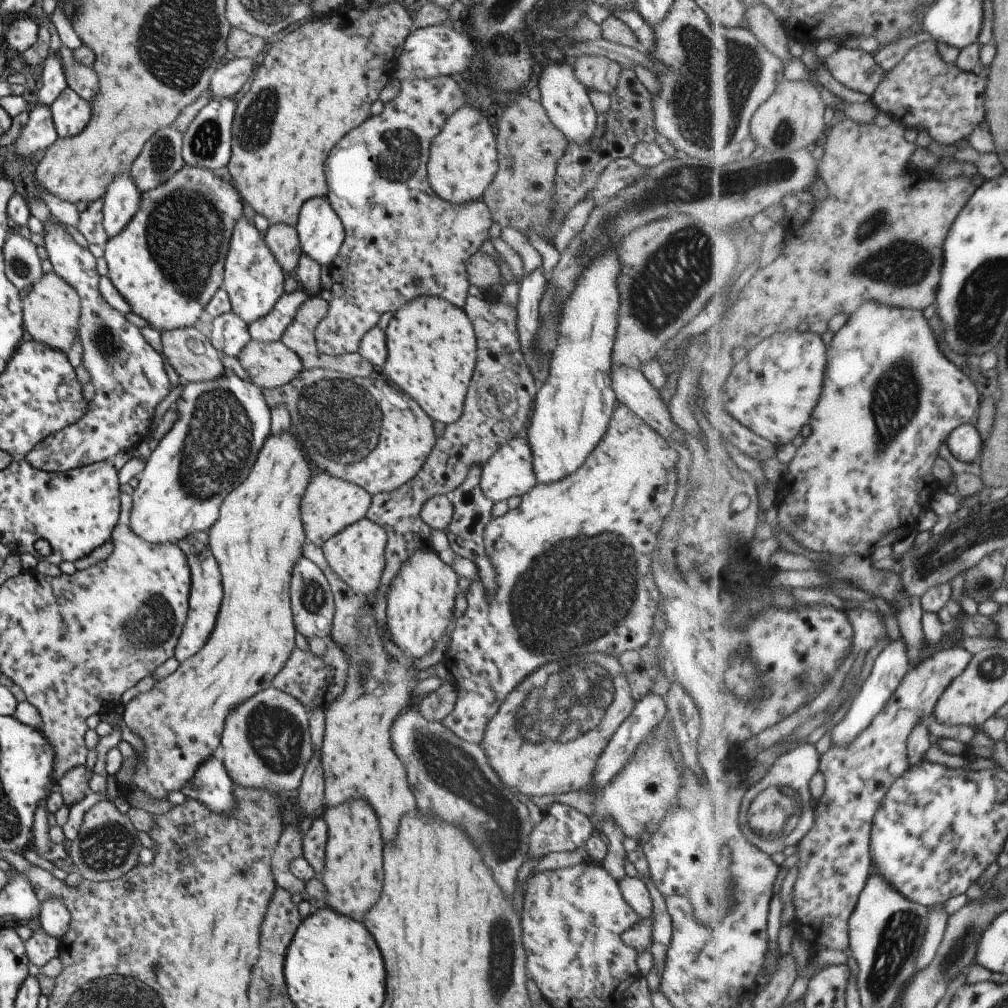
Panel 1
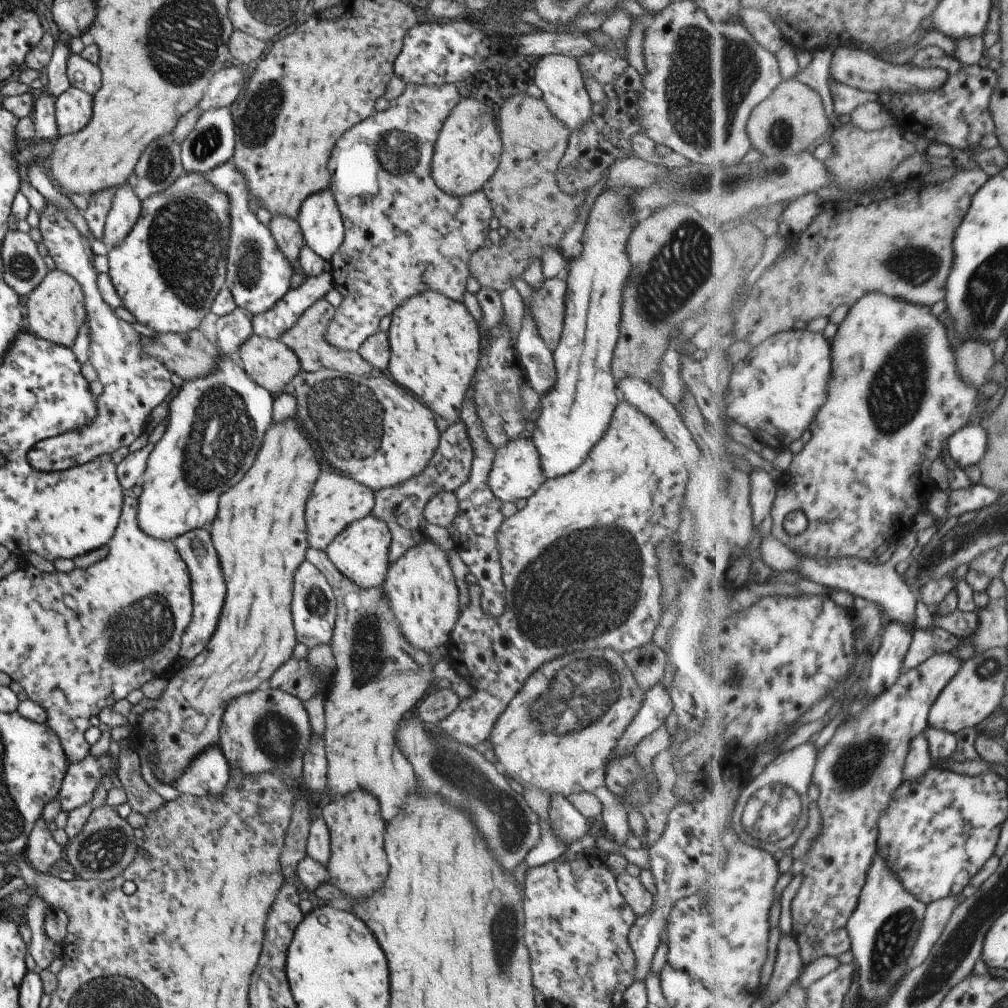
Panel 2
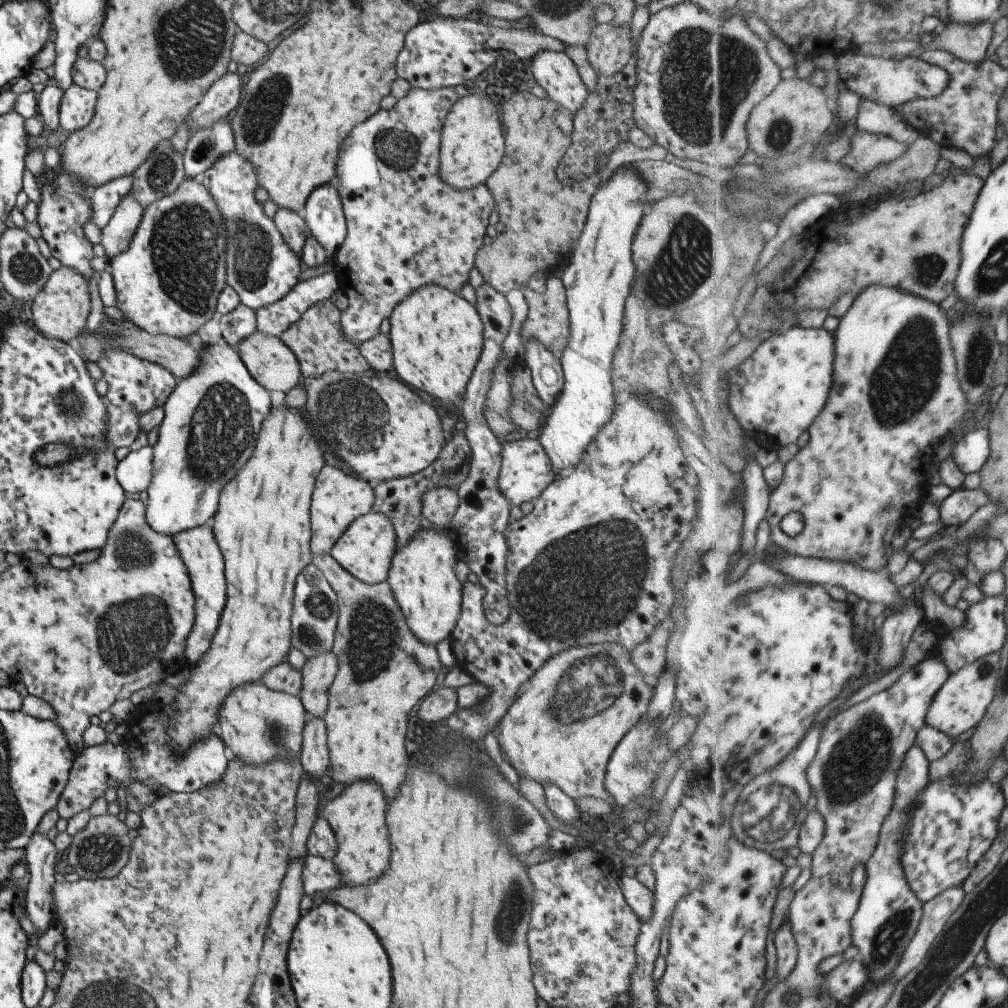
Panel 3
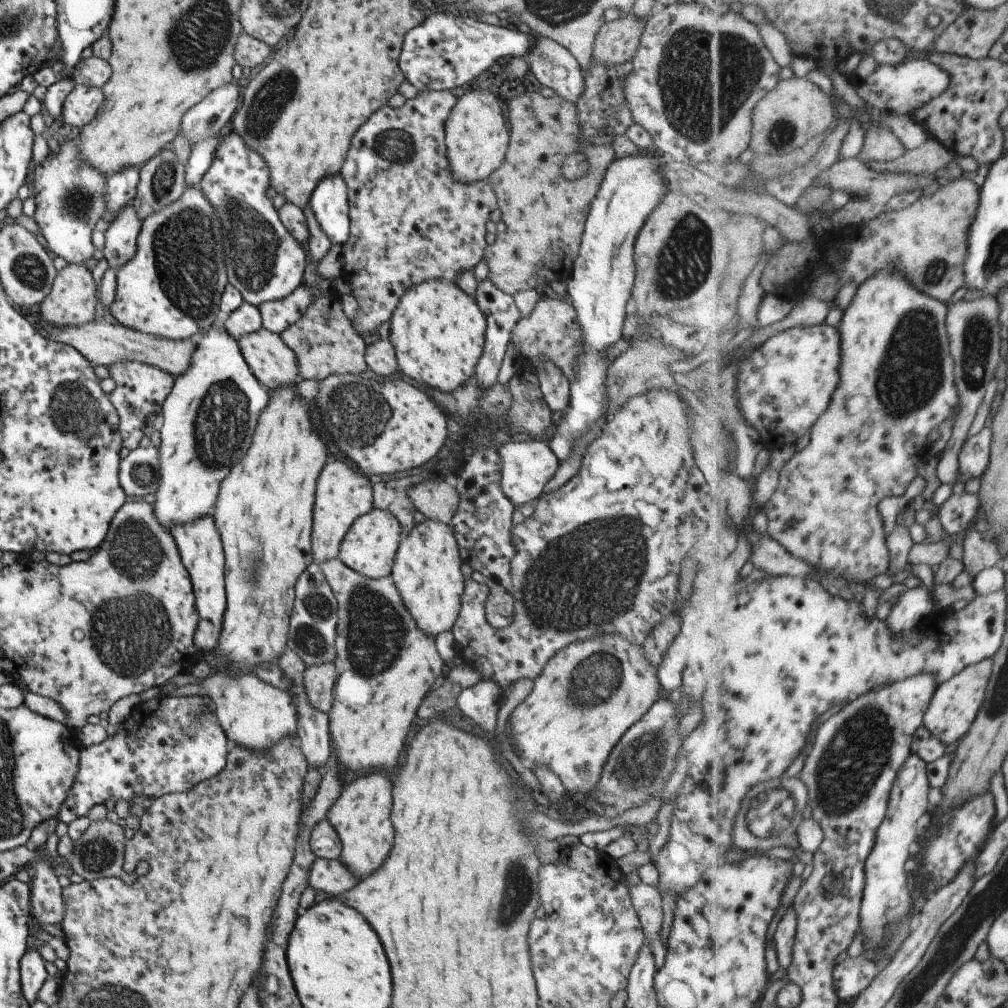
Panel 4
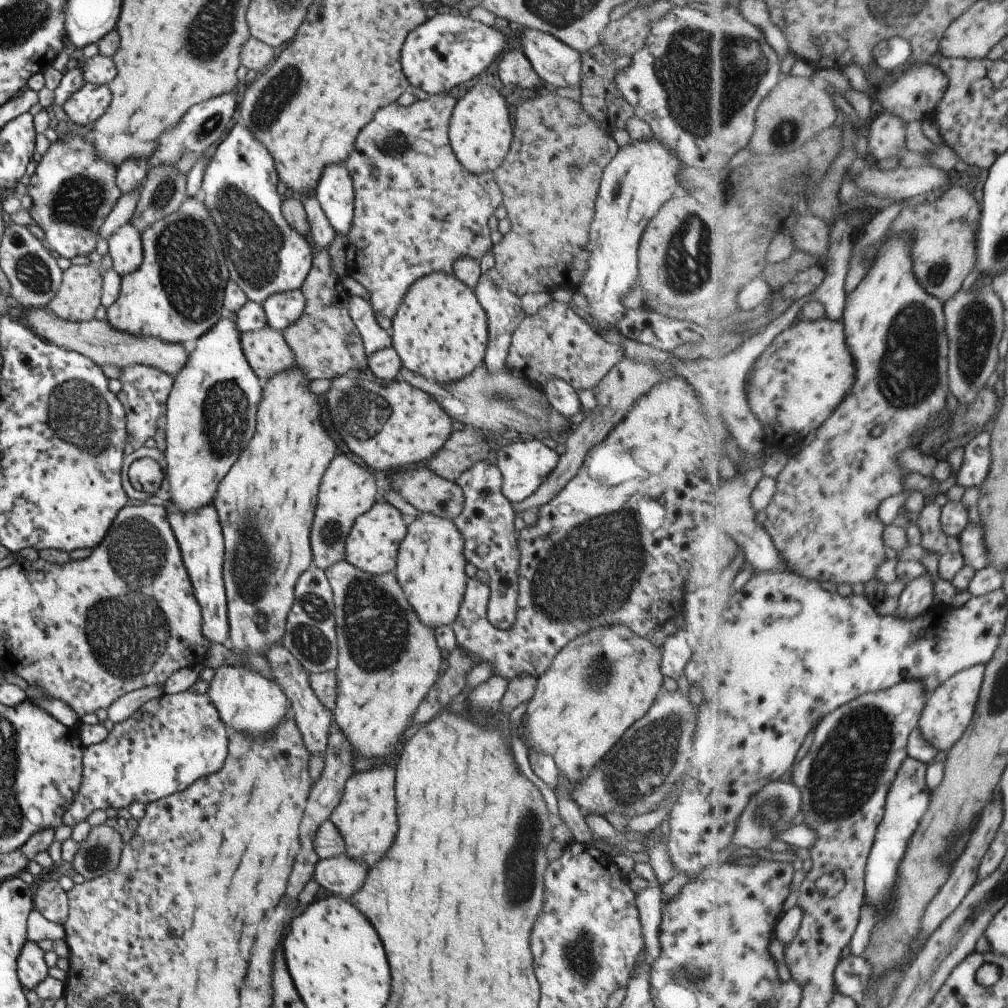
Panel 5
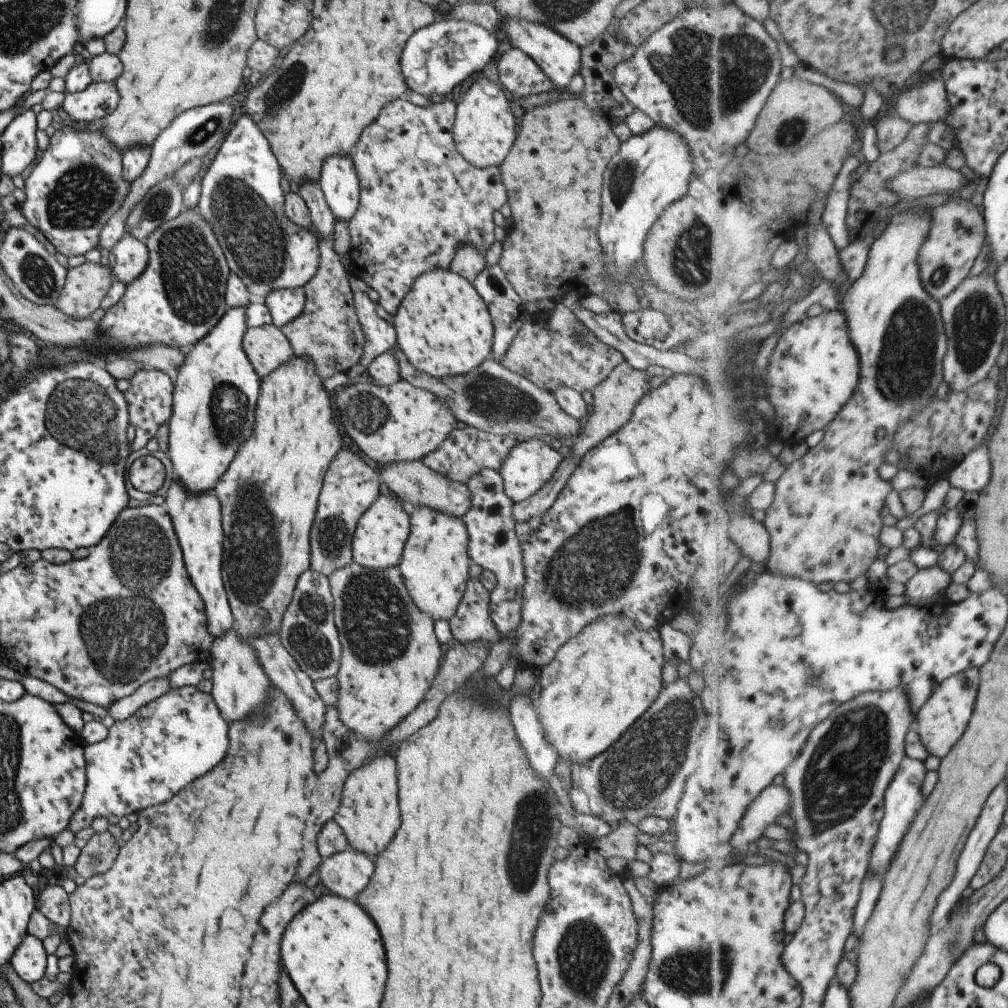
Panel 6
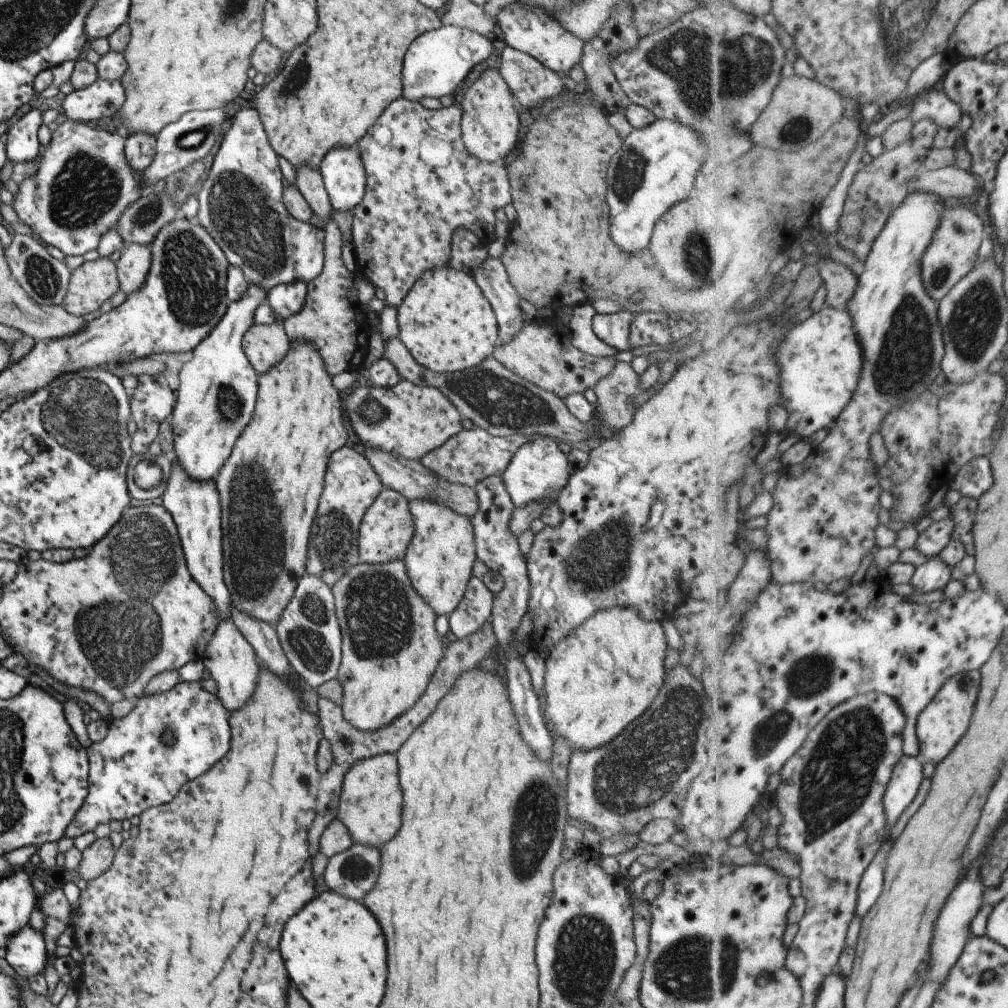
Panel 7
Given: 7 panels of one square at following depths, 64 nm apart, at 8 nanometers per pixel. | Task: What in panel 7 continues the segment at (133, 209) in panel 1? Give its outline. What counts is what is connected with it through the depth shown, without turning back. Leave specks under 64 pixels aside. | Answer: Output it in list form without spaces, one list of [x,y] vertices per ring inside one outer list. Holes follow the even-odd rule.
[[[126,244],[120,251],[120,260],[116,261],[120,289],[130,296],[142,284],[146,284],[148,270],[152,266],[150,247],[140,244]]]

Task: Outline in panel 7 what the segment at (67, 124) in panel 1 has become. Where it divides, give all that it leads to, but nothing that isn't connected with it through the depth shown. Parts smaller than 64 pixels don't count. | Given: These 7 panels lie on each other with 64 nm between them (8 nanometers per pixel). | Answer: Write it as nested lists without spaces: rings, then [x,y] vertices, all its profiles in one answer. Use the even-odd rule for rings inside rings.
[[[120,79],[93,82],[88,88],[66,95],[62,108],[70,118],[78,122],[92,122],[115,117],[126,100],[126,88]]]

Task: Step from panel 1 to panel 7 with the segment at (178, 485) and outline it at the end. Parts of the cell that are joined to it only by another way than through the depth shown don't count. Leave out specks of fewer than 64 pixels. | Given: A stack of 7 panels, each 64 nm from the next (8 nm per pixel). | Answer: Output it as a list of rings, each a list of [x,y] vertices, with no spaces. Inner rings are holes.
[[[248,284],[244,298],[238,302],[230,301],[222,320],[194,348],[190,359],[178,374],[180,384],[169,419],[174,434],[174,457],[178,458],[178,464],[194,480],[215,480],[238,436],[252,420],[259,373],[246,358],[242,340],[246,331],[255,324],[254,312],[267,298],[266,290],[256,284]]]

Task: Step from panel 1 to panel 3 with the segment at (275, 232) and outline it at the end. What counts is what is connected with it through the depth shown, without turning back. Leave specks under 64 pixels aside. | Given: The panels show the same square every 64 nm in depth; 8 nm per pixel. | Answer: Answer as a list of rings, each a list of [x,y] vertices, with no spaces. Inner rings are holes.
[[[279,209],[273,222],[288,249],[300,257],[308,237],[302,215],[287,209]]]

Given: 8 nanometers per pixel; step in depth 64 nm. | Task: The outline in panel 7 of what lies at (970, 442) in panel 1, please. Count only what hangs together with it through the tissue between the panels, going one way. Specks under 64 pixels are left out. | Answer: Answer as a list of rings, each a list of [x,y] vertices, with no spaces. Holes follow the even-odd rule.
[[[976,458],[964,466],[950,488],[959,490],[964,496],[981,499],[994,486],[994,470],[990,458]]]

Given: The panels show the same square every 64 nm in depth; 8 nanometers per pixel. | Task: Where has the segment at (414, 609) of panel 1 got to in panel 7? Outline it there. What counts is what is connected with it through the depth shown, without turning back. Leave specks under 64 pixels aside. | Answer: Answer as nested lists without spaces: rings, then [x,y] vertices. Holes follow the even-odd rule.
[[[430,498],[410,500],[414,536],[404,555],[404,566],[414,590],[437,616],[453,613],[465,595],[476,562],[476,538],[470,517],[458,514],[448,504]]]

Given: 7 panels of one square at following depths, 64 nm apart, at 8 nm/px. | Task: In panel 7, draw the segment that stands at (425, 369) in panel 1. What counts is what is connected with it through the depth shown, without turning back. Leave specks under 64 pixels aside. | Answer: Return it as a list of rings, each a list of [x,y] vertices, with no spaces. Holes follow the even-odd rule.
[[[438,266],[424,271],[397,308],[399,333],[397,336],[408,348],[412,358],[436,374],[455,373],[478,366],[485,358],[492,357],[494,349],[500,344],[498,324],[492,304],[482,294],[476,280],[466,272],[452,266]]]

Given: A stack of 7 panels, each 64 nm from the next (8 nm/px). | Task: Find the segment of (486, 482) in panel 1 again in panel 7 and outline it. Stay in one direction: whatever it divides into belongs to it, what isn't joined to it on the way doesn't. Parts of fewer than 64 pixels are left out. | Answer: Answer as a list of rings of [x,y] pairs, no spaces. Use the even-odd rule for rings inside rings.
[[[537,436],[526,444],[522,444],[516,454],[510,459],[508,468],[502,474],[502,482],[512,499],[515,508],[522,508],[532,502],[540,502],[542,498],[557,499],[574,468],[568,462],[567,456],[558,447],[559,442],[552,437]]]

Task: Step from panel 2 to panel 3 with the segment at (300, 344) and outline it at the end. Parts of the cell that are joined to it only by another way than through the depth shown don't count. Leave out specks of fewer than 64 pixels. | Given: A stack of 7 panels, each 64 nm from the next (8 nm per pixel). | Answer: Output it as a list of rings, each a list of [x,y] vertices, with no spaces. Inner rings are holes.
[[[330,299],[322,300],[306,310],[300,320],[279,337],[298,358],[302,376],[320,377],[327,371],[360,375],[367,370],[371,371],[368,362],[359,352],[360,345],[354,345],[343,338],[339,328],[340,316],[341,311]]]

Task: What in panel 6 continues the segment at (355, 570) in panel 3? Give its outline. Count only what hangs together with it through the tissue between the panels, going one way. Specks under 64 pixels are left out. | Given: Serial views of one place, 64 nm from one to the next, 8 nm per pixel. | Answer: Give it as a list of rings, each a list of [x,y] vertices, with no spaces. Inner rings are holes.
[[[379,494],[374,504],[360,517],[352,540],[352,560],[370,570],[397,566],[410,536],[410,516],[398,496]]]

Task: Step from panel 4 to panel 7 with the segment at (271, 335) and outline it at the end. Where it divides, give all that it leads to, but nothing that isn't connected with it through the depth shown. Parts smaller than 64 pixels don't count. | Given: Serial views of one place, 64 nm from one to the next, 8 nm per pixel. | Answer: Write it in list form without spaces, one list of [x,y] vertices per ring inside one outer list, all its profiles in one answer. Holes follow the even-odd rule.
[[[275,321],[269,325],[252,325],[243,336],[242,348],[246,358],[259,374],[276,366],[290,350],[291,340],[283,324]]]

